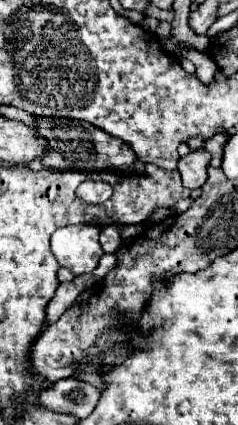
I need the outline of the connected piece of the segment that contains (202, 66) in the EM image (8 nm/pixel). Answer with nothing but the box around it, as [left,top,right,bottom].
[178,48,218,86]

